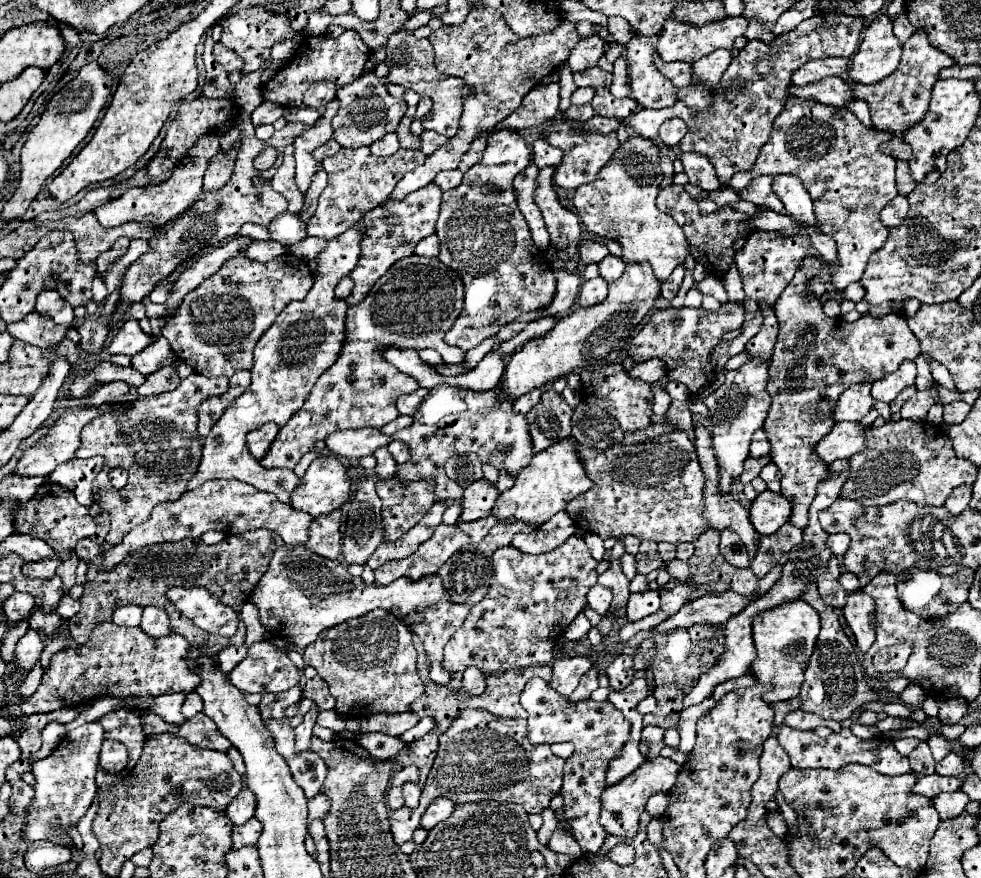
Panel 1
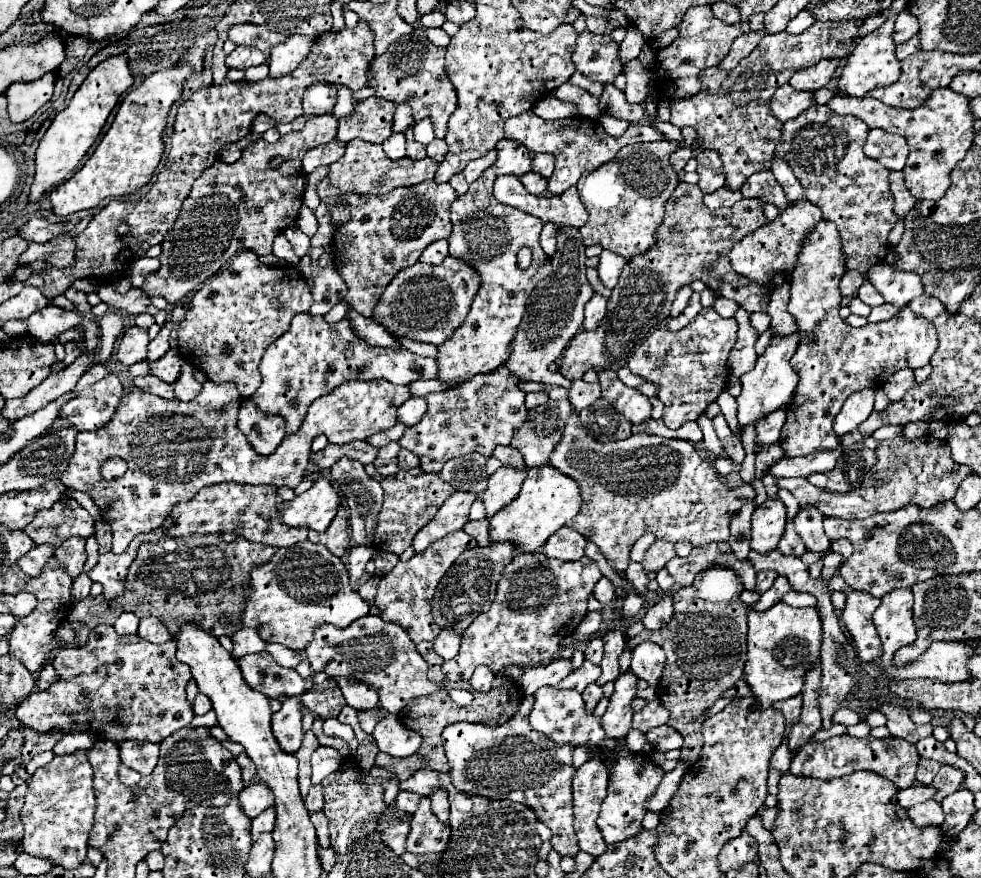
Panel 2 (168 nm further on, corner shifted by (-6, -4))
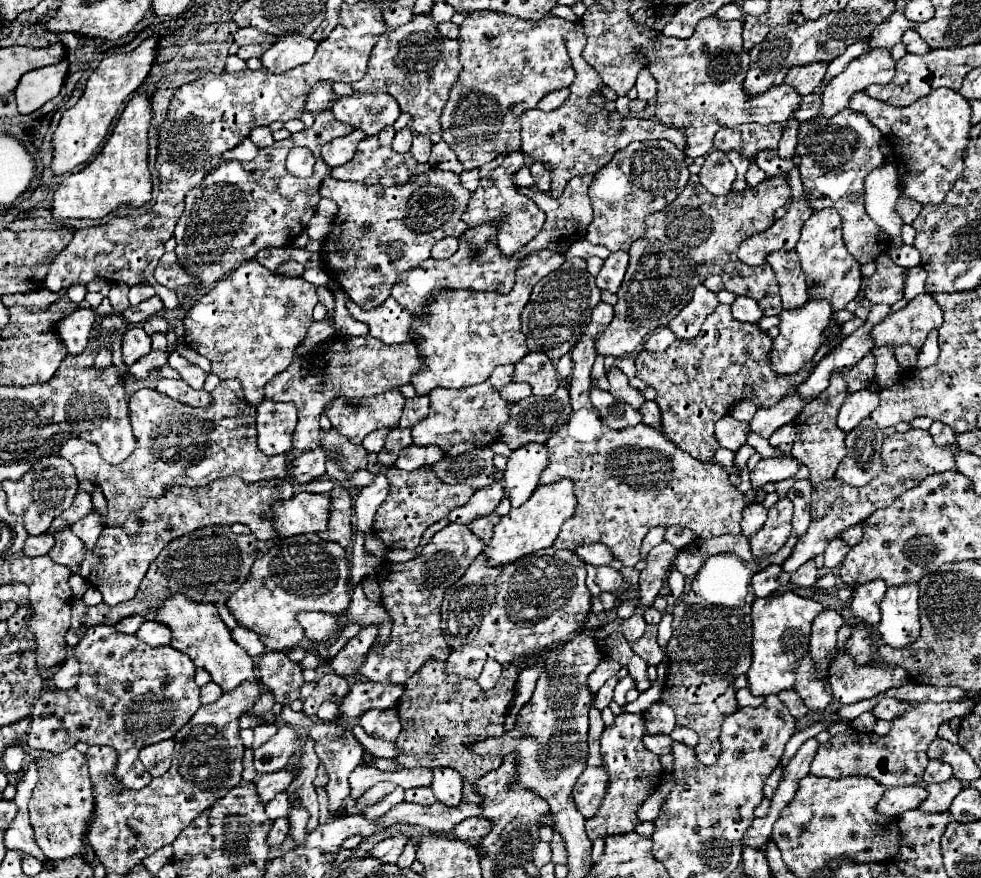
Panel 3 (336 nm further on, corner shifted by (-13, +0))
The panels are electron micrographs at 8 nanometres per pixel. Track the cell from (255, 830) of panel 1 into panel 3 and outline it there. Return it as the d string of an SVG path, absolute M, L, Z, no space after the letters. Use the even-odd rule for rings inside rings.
M277 794L271 802L265 804L265 812L269 816L269 820L277 820L281 816L289 814L289 802L287 802L287 794Z

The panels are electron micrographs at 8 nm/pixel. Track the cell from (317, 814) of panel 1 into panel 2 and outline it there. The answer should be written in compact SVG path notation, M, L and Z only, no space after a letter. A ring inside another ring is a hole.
M312 784L310 794L306 796L306 810L308 812L318 812L324 808L324 798L322 798L322 784Z

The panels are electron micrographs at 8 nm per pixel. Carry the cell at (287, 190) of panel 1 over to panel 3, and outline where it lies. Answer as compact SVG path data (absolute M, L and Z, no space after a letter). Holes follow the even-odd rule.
M315 214L309 224L307 224L307 234L319 242L323 242L327 238L327 232L331 228L331 222L327 218L321 218L319 214Z

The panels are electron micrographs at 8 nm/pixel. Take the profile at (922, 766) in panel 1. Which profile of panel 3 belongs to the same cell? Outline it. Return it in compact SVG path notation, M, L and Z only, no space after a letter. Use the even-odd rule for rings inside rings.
M929 760L925 774L923 774L923 782L925 784L933 784L933 782L945 782L953 776L953 770L949 768L949 764L939 762L939 760Z

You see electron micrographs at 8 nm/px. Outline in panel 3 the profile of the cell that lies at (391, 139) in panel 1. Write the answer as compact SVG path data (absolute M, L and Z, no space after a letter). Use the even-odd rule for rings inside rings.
M403 128L401 132L395 134L393 138L393 152L409 152L411 150L411 138L413 138L413 132L409 128Z

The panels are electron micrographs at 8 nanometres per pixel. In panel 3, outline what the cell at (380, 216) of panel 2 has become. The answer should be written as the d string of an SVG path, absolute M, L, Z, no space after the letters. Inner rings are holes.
M431 168L423 176L423 184L407 182L391 188L339 182L333 176L327 176L319 188L321 196L335 200L339 206L333 230L323 242L321 258L349 298L363 310L383 304L397 282L397 276L427 260L435 242L447 236L459 238L467 230L461 214L467 208L471 192L479 186L477 170L461 172L461 176L457 176L455 172Z

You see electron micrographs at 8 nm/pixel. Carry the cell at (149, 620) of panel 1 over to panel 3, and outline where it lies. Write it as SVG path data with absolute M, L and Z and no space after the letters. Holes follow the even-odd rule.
M143 622L143 626L135 632L145 644L149 646L163 646L163 644L169 644L171 642L171 632L169 628L165 628L165 624L161 622Z

